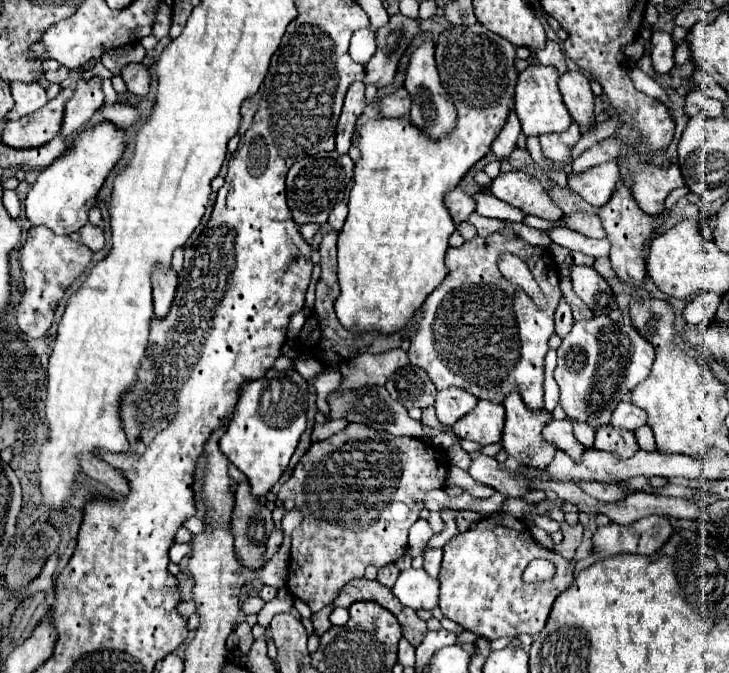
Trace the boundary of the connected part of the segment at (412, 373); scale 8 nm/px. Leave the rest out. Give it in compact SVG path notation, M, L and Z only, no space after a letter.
M407 364L393 372L385 384L389 394L401 402L405 408L429 408L435 402L435 384L429 380L429 374L423 368Z

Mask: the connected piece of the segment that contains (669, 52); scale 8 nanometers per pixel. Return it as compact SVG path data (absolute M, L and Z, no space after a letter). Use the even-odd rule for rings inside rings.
M653 30L651 36L651 60L653 60L653 68L659 74L665 74L673 68L673 54L675 54L675 44L669 32L663 30Z

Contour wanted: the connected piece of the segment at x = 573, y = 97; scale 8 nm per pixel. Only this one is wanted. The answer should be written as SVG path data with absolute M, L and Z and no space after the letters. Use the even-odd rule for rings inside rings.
M567 70L559 76L559 92L571 114L571 118L581 126L581 132L593 128L593 92L589 80L579 70Z

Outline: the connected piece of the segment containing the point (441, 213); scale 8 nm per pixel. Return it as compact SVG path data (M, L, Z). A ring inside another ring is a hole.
M483 24L447 26L435 44L435 62L439 78L449 98L457 108L457 126L443 138L431 138L409 118L379 118L367 120L359 128L361 158L353 168L353 188L349 194L349 216L339 232L339 286L341 296L335 300L339 322L347 330L381 330L393 334L401 330L425 298L443 282L447 266L443 264L449 248L449 236L455 232L455 222L445 208L445 194L459 186L461 178L485 154L489 154L493 140L505 126L515 94L517 46L503 36L491 32Z

